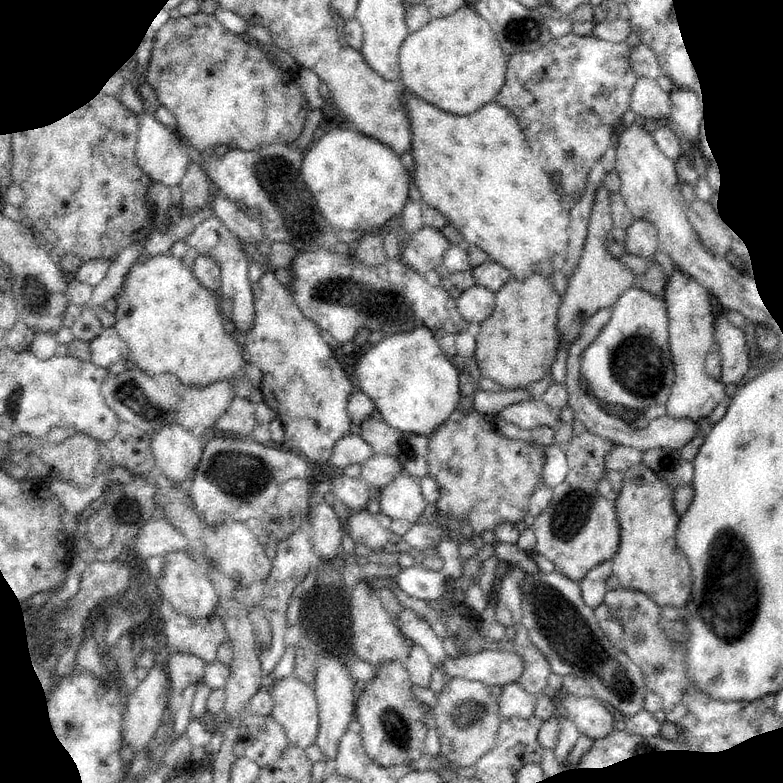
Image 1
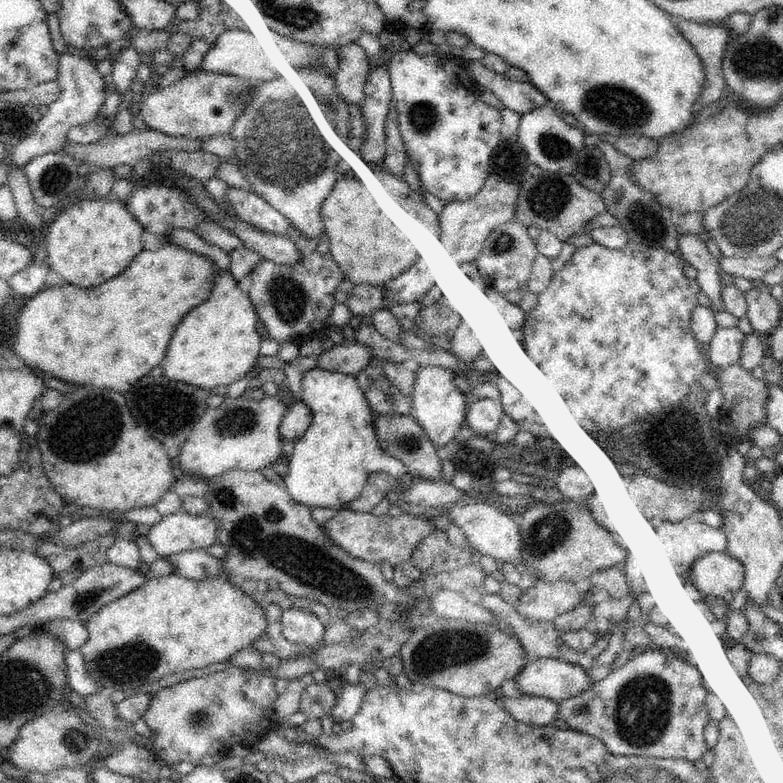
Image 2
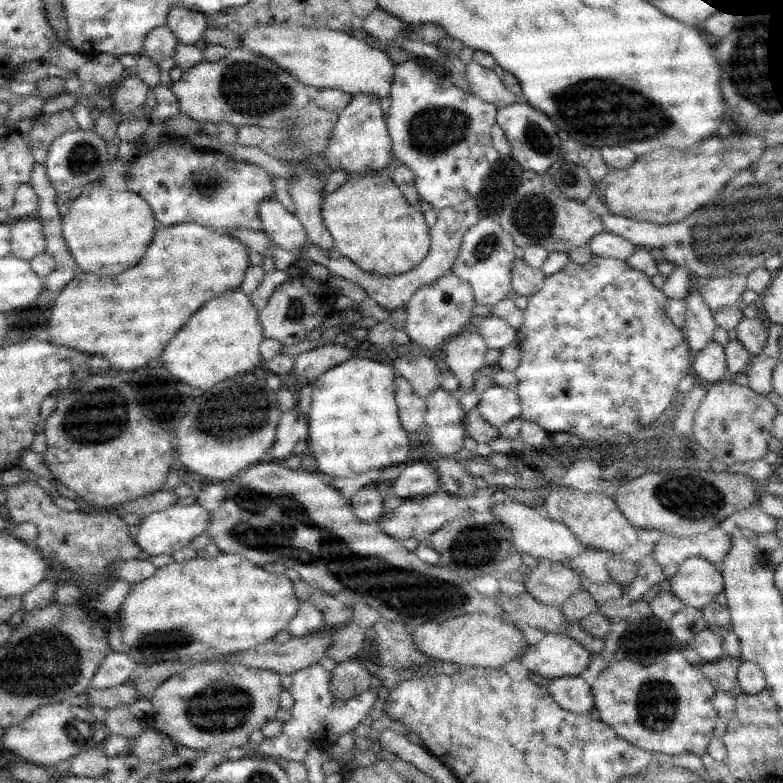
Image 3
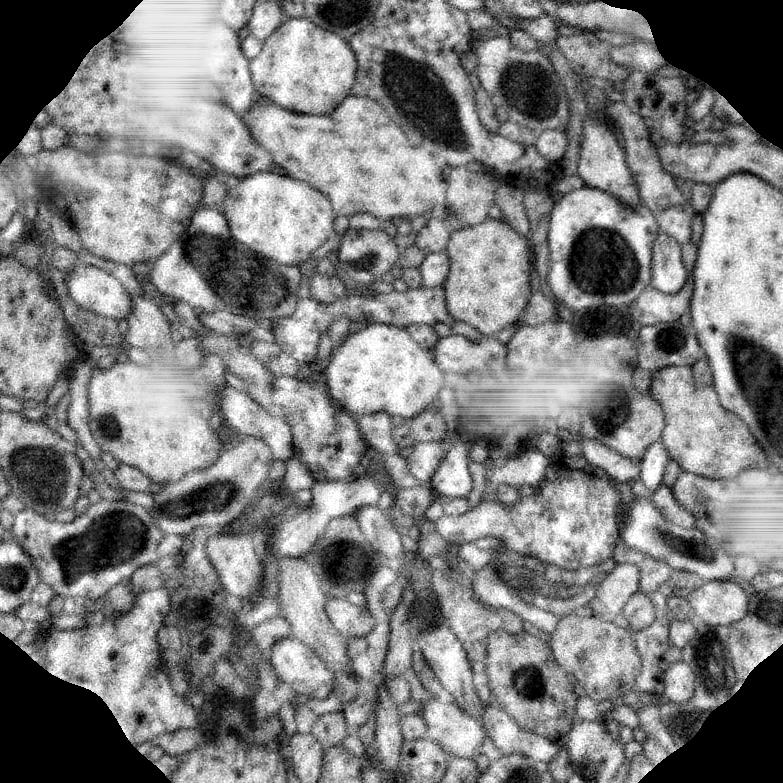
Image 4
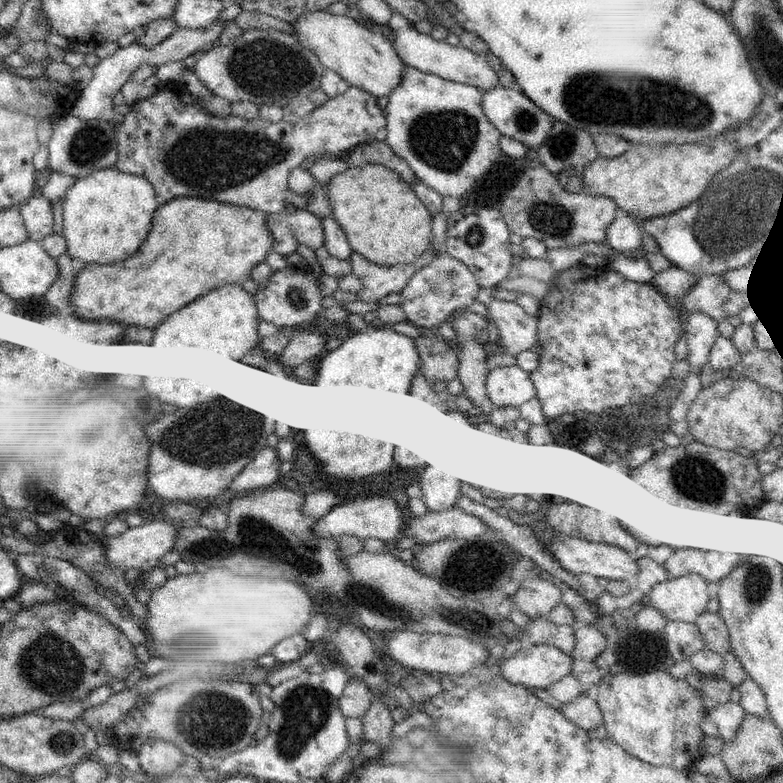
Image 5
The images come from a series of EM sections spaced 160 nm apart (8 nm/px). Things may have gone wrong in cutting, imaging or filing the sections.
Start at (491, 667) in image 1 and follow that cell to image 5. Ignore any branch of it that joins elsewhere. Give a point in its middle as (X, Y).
(701, 330)

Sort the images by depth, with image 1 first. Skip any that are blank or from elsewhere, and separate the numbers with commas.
1, 4, 5, 3, 2

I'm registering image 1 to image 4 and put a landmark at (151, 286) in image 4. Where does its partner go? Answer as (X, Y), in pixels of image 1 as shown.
(220, 193)

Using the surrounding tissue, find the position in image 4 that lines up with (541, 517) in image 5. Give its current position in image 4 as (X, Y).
(426, 575)

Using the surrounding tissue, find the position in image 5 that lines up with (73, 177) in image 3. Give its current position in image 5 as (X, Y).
(76, 164)

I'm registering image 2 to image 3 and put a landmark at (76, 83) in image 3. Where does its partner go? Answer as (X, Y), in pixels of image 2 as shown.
(59, 95)

